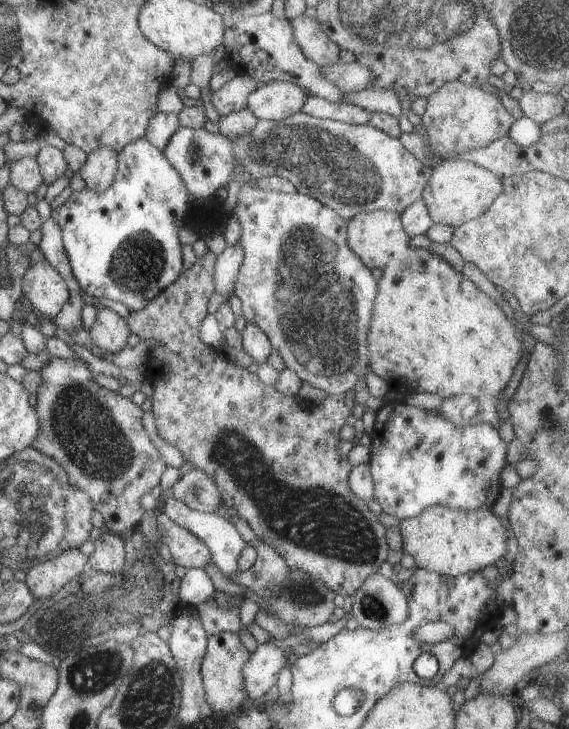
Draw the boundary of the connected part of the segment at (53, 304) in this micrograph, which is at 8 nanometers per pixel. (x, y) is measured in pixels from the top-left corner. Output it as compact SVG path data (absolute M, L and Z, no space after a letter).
M45 259L26 268L21 278L21 290L32 310L49 320L58 313L68 297L64 280Z

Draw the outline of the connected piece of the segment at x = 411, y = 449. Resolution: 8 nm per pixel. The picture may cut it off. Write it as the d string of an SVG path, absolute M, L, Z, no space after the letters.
M387 400L375 413L375 422L369 434L368 463L373 483L373 498L382 512L394 516L397 520L403 520L414 517L431 505L464 511L475 510L480 506L491 508L502 489L499 473L505 466L507 446L491 424L456 425L435 410L419 409L407 405L403 400Z

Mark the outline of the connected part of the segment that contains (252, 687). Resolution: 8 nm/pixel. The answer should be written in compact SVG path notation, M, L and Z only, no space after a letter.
M273 643L257 645L248 661L241 667L242 685L248 702L258 703L262 696L272 690L279 672L287 664L288 651Z

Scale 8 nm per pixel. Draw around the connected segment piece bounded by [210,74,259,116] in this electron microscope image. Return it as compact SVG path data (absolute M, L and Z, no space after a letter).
M235 74L221 88L211 92L211 104L219 116L244 109L247 95L258 86L254 78L245 74Z

